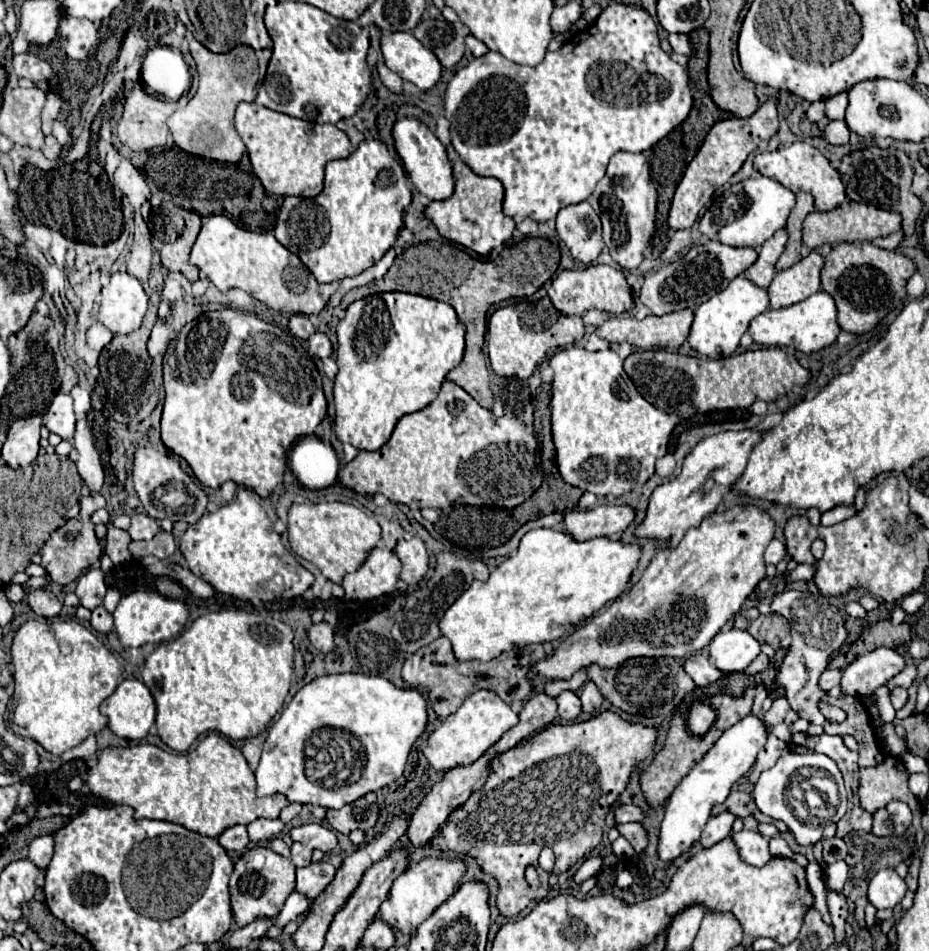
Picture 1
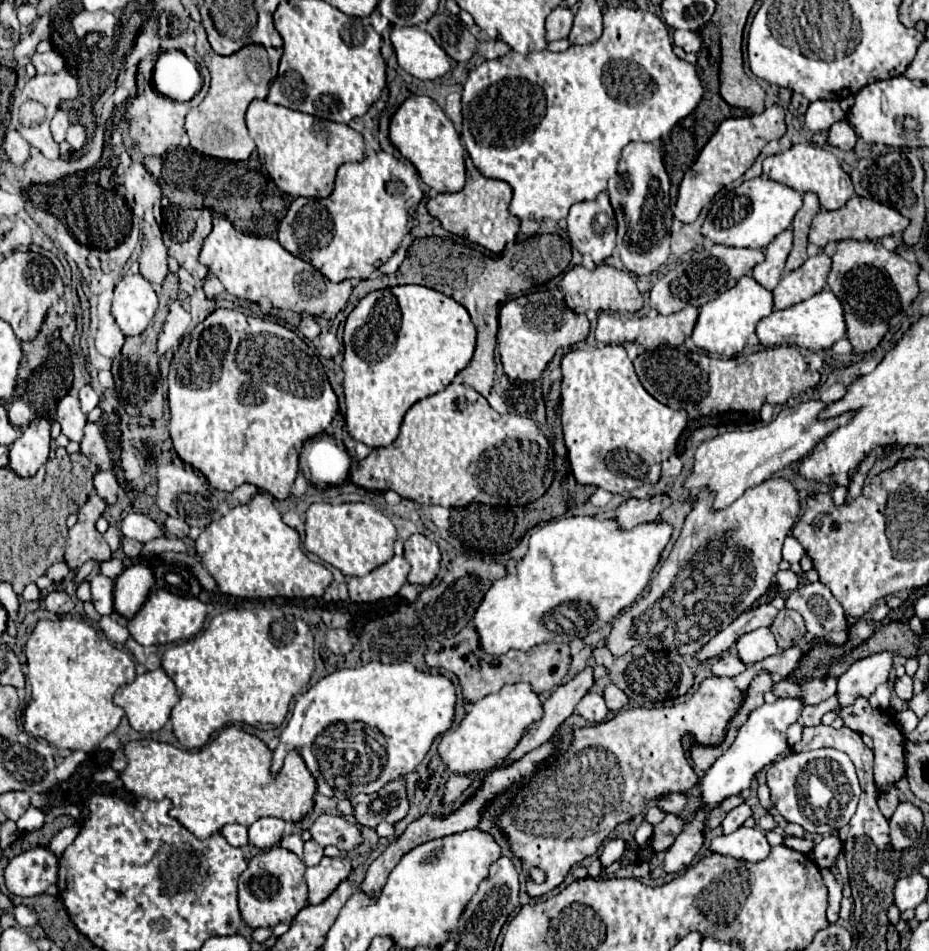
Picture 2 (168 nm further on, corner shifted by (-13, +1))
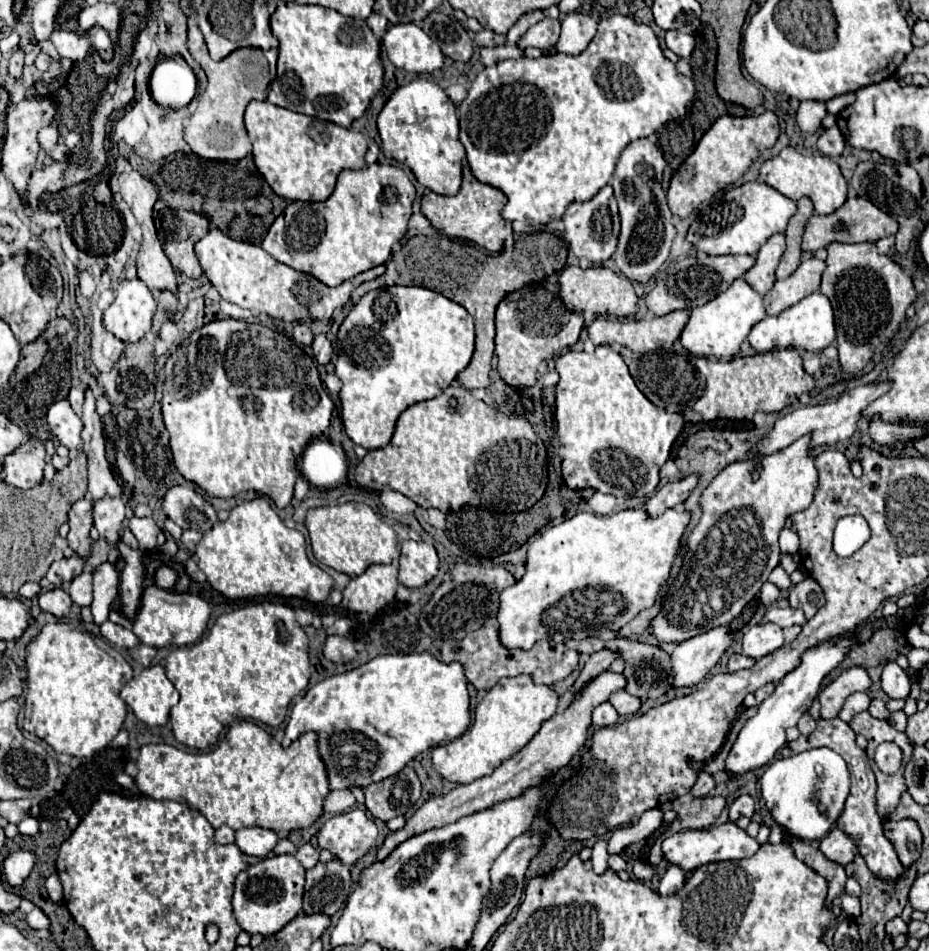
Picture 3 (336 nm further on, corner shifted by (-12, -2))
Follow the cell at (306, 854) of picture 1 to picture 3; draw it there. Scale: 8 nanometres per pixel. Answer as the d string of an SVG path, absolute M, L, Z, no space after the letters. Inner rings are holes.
M306 843L296 851L296 859L302 863L304 869L312 869L318 863L318 851L310 843Z

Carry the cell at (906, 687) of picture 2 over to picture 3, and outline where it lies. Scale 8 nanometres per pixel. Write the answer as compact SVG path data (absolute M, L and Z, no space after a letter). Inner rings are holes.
M888 661L882 669L882 691L890 699L906 699L910 693L910 681L904 673L904 669L896 661Z

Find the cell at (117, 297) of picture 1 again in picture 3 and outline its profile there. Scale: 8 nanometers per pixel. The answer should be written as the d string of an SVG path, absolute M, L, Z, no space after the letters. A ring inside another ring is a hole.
M124 279L116 287L114 303L104 311L104 327L124 343L140 341L152 327L156 301L140 279Z

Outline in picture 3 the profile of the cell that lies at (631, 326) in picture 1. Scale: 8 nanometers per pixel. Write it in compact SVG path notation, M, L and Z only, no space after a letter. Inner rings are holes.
M682 309L682 311L672 311L668 315L662 315L662 317L654 317L650 321L628 321L628 323L612 321L612 319L606 319L606 317L598 317L588 327L588 337L592 339L594 345L618 343L618 345L624 345L624 347L632 349L634 353L643 355L648 353L648 351L656 351L656 349L670 349L674 345L674 341L680 337L684 325L688 323L688 315L690 313L686 309Z

